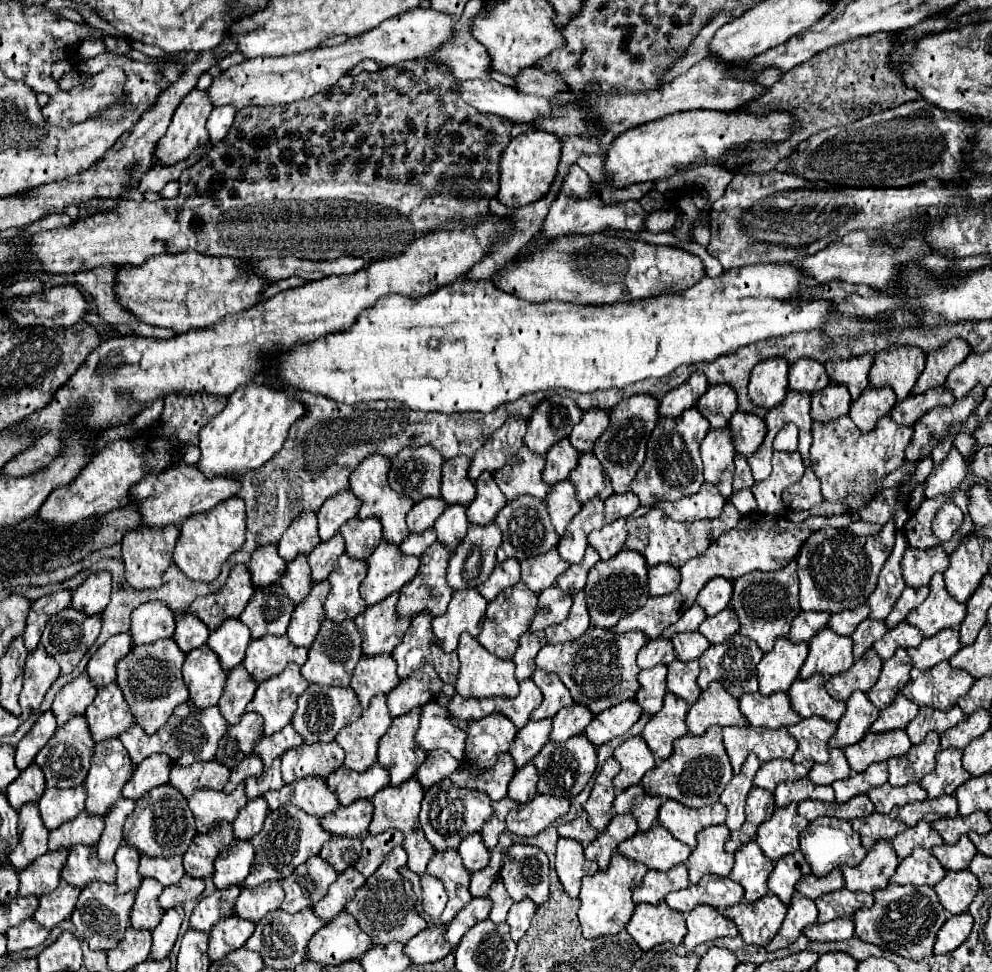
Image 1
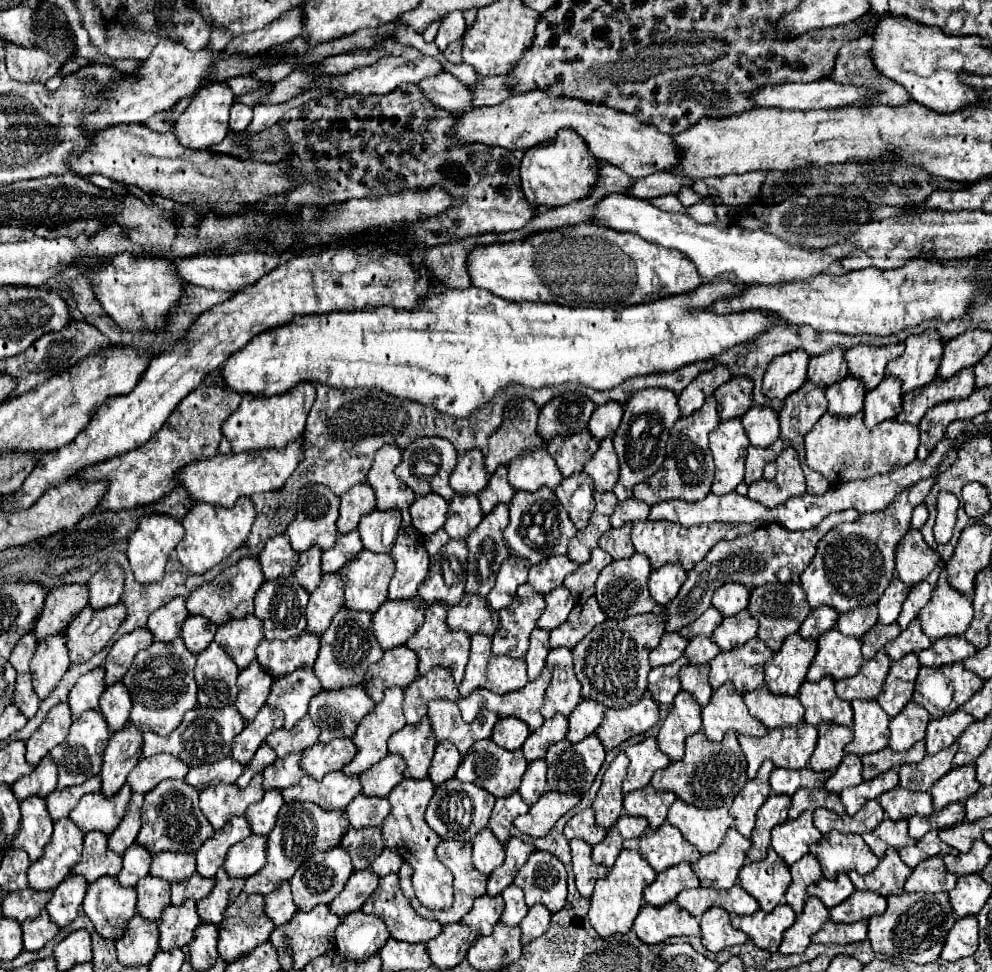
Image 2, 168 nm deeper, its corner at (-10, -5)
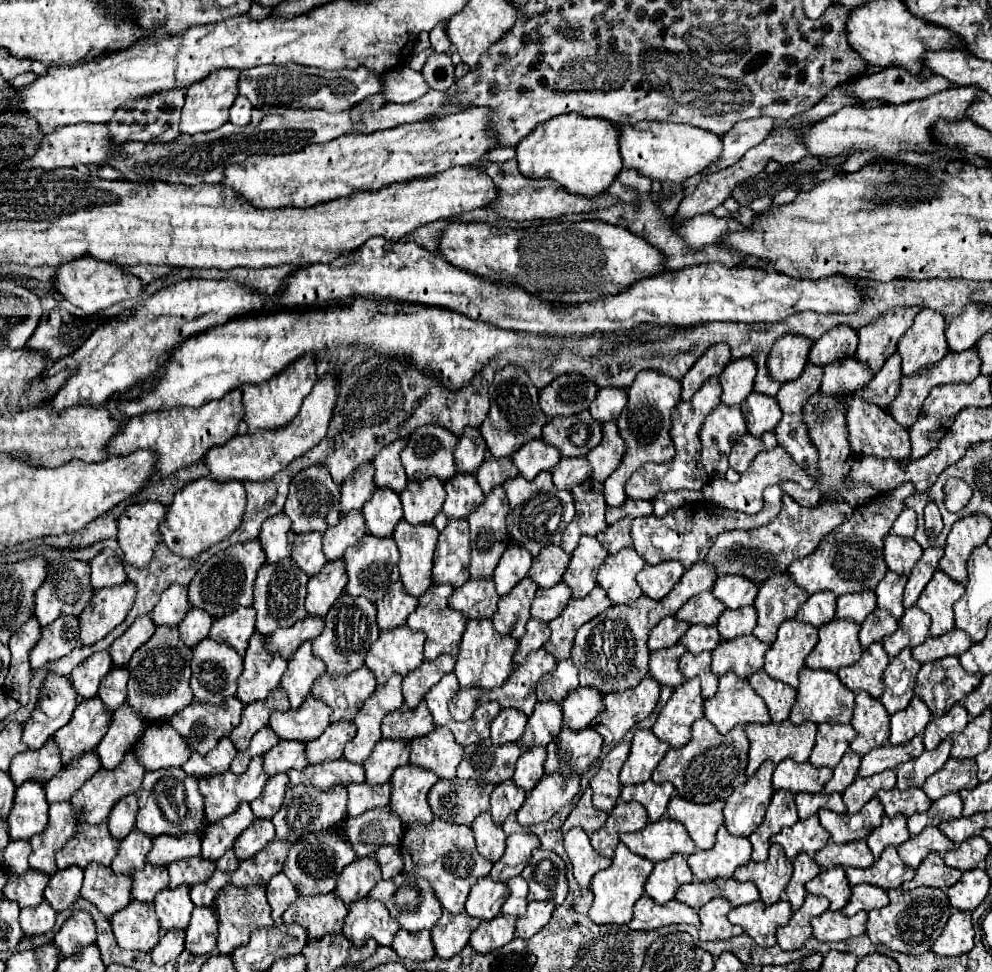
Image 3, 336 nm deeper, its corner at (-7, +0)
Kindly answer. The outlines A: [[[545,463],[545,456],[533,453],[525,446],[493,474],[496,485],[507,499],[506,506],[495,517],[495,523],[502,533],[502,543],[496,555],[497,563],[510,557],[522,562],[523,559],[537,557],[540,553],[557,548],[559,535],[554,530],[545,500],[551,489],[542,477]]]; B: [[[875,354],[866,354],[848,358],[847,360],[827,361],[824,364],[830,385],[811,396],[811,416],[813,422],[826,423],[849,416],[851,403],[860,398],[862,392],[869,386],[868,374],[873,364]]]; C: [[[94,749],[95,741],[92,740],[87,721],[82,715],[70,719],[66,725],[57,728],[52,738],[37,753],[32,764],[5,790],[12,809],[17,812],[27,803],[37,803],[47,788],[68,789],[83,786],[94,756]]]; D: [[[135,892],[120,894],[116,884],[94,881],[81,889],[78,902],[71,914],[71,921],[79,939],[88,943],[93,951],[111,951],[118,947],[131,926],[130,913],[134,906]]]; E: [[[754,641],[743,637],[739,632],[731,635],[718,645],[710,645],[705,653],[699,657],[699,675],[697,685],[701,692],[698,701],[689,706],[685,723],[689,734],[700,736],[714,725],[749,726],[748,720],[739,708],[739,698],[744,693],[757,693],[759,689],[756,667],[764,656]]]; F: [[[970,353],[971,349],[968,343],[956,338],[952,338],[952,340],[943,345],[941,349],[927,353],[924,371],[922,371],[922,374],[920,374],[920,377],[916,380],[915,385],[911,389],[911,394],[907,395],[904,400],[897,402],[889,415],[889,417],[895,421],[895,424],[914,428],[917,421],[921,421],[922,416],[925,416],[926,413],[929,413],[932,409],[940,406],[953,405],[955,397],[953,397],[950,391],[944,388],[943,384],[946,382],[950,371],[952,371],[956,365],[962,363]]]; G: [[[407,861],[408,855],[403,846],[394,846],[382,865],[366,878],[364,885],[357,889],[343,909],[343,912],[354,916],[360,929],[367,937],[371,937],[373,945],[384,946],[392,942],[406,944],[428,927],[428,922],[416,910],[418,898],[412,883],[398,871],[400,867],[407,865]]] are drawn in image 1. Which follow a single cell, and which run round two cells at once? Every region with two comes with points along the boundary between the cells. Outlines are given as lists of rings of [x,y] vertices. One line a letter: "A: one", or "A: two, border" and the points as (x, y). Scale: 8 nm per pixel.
A: two, border (544, 500), (533, 495), (522, 494), (513, 500), (507, 501)
B: two, border (831, 382), (842, 384), (853, 400)
C: two, border (32, 762), (40, 769), (47, 787)
D: one
E: two, border (701, 690), (705, 689), (714, 680), (717, 680), (732, 695), (738, 698)
F: two, border (942, 386), (928, 388), (918, 394), (911, 394)
G: one

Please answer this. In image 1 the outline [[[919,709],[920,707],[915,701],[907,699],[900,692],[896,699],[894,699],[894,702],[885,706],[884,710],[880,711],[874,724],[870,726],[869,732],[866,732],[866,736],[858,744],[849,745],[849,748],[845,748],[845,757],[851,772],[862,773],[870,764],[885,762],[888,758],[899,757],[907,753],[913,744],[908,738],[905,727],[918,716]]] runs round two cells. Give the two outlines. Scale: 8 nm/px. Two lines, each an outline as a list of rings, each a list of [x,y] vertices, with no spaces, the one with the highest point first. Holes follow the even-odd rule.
[[[900,692],[894,702],[885,706],[884,710],[880,711],[878,718],[874,724],[870,726],[869,731],[873,733],[889,732],[896,729],[905,729],[910,721],[913,721],[918,716],[920,707],[915,701],[907,699]]]
[[[905,729],[883,733],[869,731],[858,744],[849,745],[844,752],[851,772],[862,773],[870,764],[904,755],[912,745]]]

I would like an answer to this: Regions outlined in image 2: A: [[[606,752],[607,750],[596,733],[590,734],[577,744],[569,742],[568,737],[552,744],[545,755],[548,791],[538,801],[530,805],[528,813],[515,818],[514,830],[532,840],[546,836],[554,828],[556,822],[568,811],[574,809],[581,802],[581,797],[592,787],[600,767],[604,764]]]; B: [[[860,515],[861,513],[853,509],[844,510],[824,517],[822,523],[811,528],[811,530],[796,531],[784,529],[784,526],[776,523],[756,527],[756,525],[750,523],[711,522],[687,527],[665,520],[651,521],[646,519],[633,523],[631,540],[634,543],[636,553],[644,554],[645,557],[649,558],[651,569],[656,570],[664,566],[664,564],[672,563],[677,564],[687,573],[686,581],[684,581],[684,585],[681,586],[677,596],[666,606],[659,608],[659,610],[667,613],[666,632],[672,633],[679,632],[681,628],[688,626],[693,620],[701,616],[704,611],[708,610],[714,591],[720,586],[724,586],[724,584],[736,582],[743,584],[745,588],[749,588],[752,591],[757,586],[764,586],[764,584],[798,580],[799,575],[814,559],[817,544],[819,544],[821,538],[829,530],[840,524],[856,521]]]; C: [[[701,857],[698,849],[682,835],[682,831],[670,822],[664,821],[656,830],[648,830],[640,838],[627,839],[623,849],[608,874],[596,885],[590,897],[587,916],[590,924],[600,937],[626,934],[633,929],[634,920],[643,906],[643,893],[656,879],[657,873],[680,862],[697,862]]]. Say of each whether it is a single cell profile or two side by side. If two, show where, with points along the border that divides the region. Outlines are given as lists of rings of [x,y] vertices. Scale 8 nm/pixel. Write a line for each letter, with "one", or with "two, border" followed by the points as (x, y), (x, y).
A: two, border (548, 790), (554, 789), (558, 792), (575, 793), (580, 797)
B: two, border (757, 528), (732, 539), (718, 541), (687, 573)
C: two, border (623, 849), (634, 849), (657, 872)

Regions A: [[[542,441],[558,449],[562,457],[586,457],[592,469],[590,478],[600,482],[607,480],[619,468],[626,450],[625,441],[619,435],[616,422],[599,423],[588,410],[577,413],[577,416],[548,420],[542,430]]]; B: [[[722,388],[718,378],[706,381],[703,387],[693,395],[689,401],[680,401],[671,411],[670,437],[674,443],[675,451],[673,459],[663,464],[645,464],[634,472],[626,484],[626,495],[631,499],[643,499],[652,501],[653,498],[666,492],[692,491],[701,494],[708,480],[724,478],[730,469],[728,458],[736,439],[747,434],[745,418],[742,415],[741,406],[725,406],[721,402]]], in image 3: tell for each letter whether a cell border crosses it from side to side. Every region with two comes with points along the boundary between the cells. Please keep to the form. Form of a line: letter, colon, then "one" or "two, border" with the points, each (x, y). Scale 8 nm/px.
A: two, border (602, 424), (601, 439), (586, 456)
B: two, border (721, 402), (704, 419), (699, 434), (701, 444), (700, 460), (704, 471), (710, 478)

